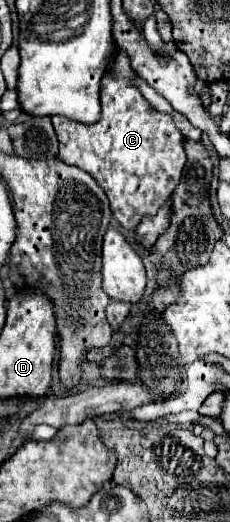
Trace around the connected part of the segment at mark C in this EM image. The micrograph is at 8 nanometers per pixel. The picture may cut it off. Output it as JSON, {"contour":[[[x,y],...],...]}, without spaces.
{"contour":[[[118,51],[114,67],[104,75],[100,87],[102,119],[94,125],[82,125],[66,117],[52,117],[58,135],[58,159],[84,169],[98,185],[102,185],[118,223],[132,231],[144,215],[152,215],[168,201],[180,181],[186,163],[182,133],[176,129],[170,115],[152,111],[142,93],[130,85],[136,73],[124,51]]]}

